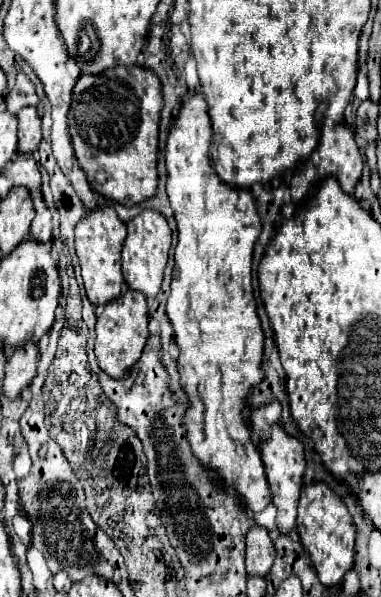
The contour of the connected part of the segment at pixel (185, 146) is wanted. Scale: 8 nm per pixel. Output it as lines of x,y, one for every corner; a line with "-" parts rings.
196,91
188,93
178,115
172,119
166,141
166,191
170,197
170,207
174,209
174,219
178,223
172,293
168,297
166,313
172,321
174,337
180,347
178,369
182,375
182,387
190,399
184,425
192,451
200,463
204,463
204,467
212,469
224,483
228,483
228,487
234,487
234,491
244,497
246,507
252,513
260,513
272,503
272,495
260,453
250,439
244,409
250,389
264,379
264,373
260,371
264,333
252,289
252,249
258,235
262,233
262,225
252,193
242,187
228,187
216,175
208,155
210,139
212,127
206,113
206,101

